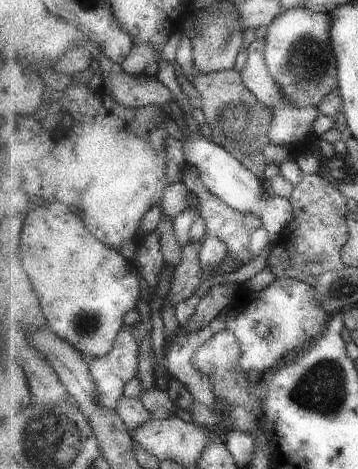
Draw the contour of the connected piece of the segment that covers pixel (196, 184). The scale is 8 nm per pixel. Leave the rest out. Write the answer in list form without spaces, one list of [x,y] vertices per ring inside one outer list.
[[[186,165],[182,182],[189,190],[194,190],[195,195],[198,197],[198,208],[201,212],[201,217],[206,223],[207,235],[223,239],[229,246],[231,256],[235,256],[240,265],[252,262],[254,256],[252,256],[251,250],[248,248],[249,236],[255,230],[260,230],[263,220],[261,220],[257,214],[243,214],[243,212],[235,210],[235,208],[229,206],[226,202],[223,202],[218,196],[209,192],[199,176],[199,170],[195,168],[195,166]]]

